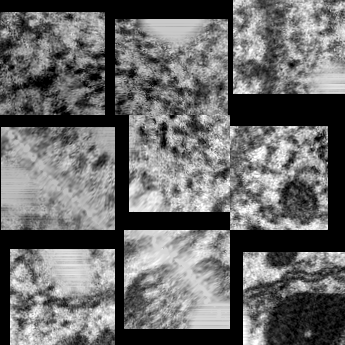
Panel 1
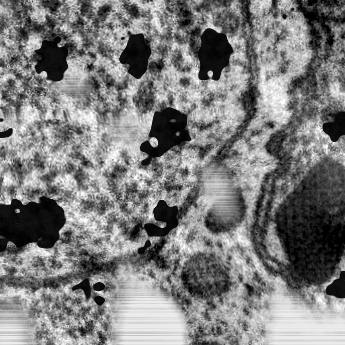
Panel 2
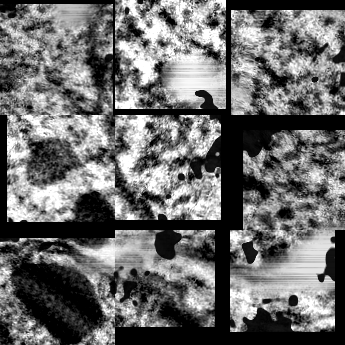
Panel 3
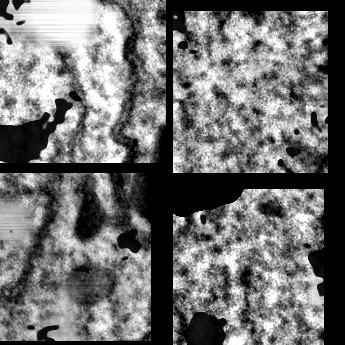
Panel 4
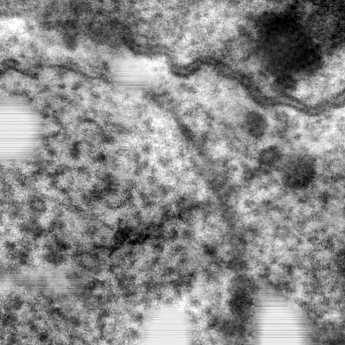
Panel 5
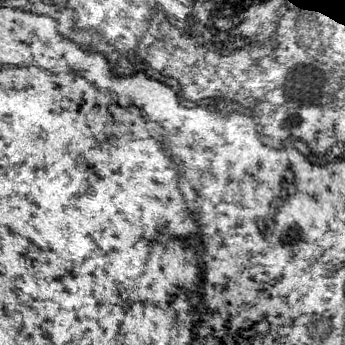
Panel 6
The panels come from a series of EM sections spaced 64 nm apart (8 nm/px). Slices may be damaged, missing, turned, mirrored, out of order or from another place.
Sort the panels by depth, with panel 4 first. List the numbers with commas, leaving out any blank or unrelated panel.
4, 2, 3, 1, 5, 6

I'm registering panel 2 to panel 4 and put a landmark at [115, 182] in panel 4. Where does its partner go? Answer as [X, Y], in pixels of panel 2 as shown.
[267, 190]

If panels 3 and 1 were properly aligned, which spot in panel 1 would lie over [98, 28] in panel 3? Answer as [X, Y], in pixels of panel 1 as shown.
[277, 20]

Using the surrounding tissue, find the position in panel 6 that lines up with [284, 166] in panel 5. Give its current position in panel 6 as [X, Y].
[278, 225]

